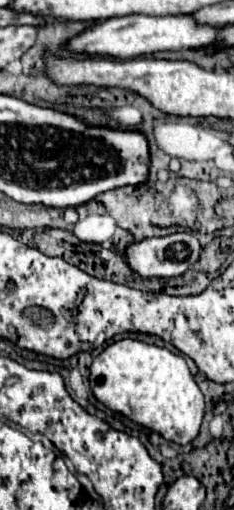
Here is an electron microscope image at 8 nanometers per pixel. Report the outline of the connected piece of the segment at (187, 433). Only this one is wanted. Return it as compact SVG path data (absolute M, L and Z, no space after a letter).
M123 338L109 344L91 364L91 390L107 408L159 432L165 440L189 444L199 434L205 398L183 356L165 346Z

